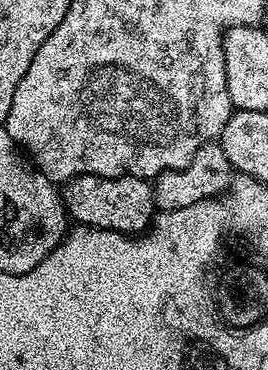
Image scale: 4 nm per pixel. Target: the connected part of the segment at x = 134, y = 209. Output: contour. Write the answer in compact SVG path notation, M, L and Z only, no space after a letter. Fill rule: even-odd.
M77 176L64 185L63 199L70 221L77 220L73 222L90 228L122 232L125 236L144 233L152 225L155 215L153 184L134 176Z

